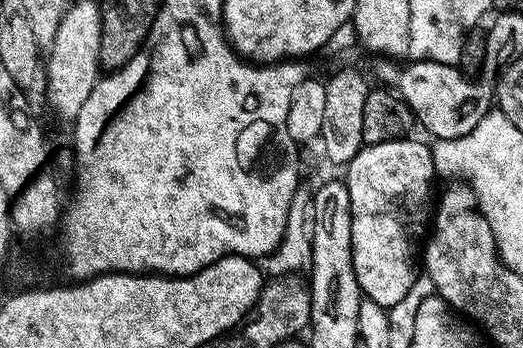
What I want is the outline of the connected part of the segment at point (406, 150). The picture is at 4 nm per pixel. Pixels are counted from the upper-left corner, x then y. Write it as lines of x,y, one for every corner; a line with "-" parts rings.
414,139
364,146
346,167
355,275
361,293
387,310
413,287
418,276
420,245
434,210
432,188
436,173
432,149

